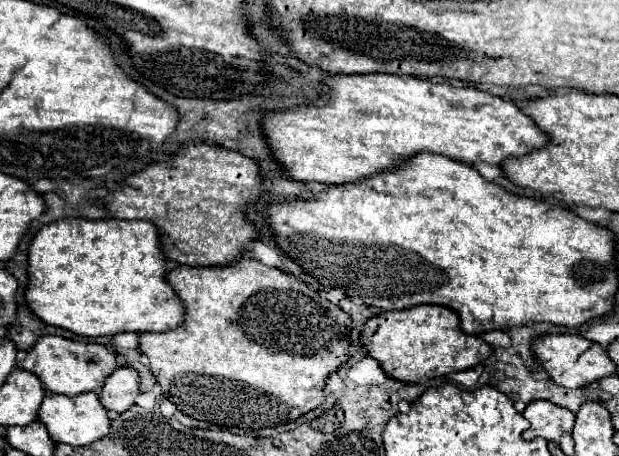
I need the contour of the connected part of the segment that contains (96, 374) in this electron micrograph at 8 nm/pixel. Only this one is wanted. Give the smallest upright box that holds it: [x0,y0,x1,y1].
[21,336,117,396]

